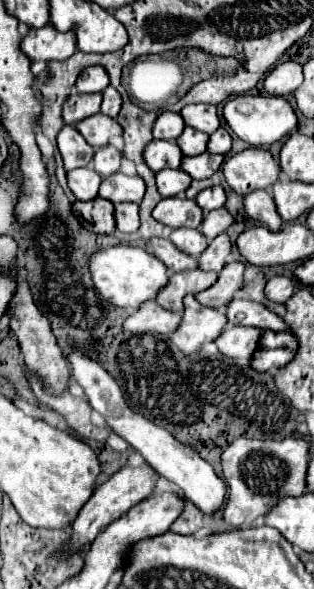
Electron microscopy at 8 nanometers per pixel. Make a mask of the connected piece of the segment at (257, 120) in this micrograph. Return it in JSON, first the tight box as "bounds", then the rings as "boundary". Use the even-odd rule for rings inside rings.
{"bounds":[223,95,297,147],"boundary":[[[237,95],[225,103],[223,119],[241,141],[253,147],[267,147],[277,143],[297,127],[297,117],[291,105],[283,97],[273,95]]]}

